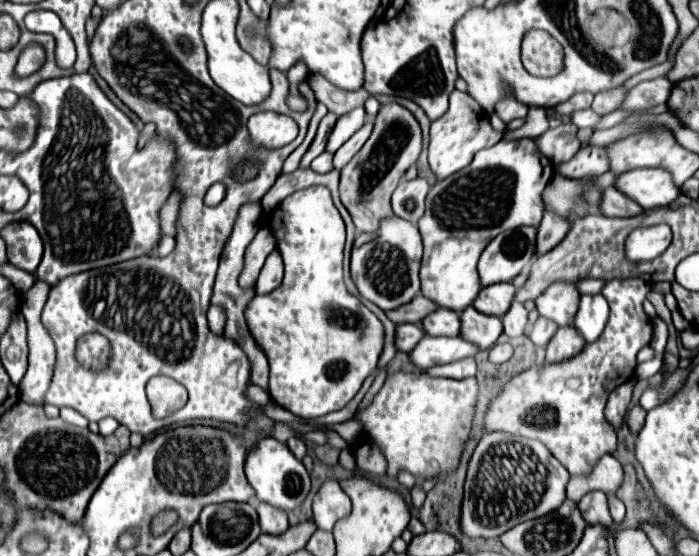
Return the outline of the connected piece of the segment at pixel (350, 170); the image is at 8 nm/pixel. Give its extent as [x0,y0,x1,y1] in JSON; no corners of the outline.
[340,102,422,234]

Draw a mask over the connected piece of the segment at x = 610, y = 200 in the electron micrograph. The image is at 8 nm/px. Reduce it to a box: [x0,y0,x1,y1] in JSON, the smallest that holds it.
[600,186,644,218]

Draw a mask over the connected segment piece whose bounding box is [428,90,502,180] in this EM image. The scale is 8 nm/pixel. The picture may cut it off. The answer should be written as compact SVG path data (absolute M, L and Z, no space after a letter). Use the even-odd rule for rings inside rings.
M454 90L450 94L450 108L444 116L432 122L430 128L430 146L428 146L428 162L436 176L436 180L444 180L446 176L452 176L454 172L466 168L474 154L486 146L494 146L500 142L502 132L496 132L490 126L488 114L480 108L480 104L466 92Z

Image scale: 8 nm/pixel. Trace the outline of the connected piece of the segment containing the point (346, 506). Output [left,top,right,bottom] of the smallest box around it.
[312,480,352,532]

